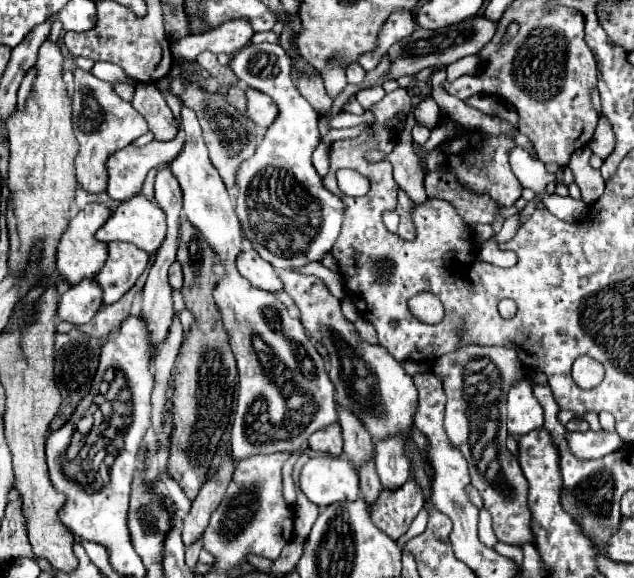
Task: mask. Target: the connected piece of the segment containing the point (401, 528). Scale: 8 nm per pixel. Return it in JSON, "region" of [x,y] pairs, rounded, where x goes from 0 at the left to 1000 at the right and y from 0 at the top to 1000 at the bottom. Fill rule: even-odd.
{"region":[[[644,829],[625,849],[603,849],[584,891],[599,919],[606,919],[618,933],[628,933],[644,919],[650,898],[669,872],[666,848],[650,829]]]}

